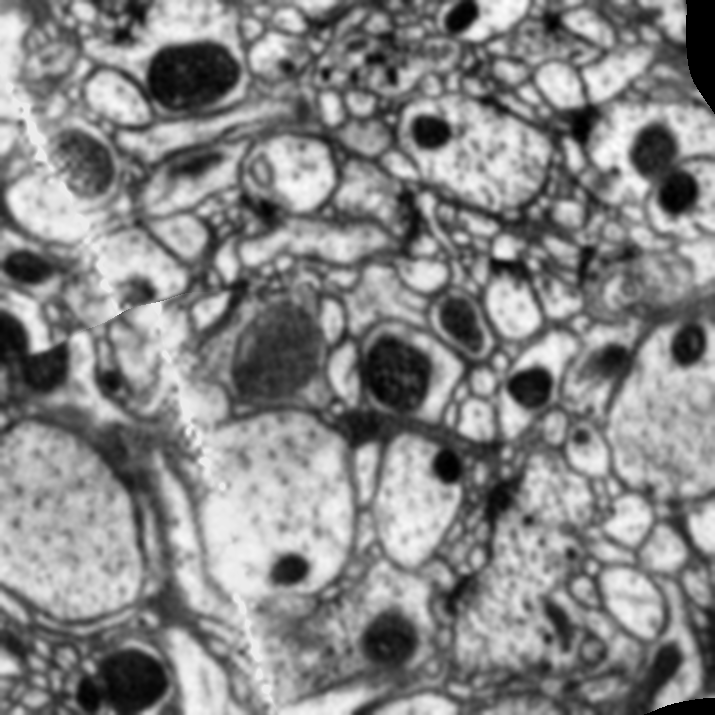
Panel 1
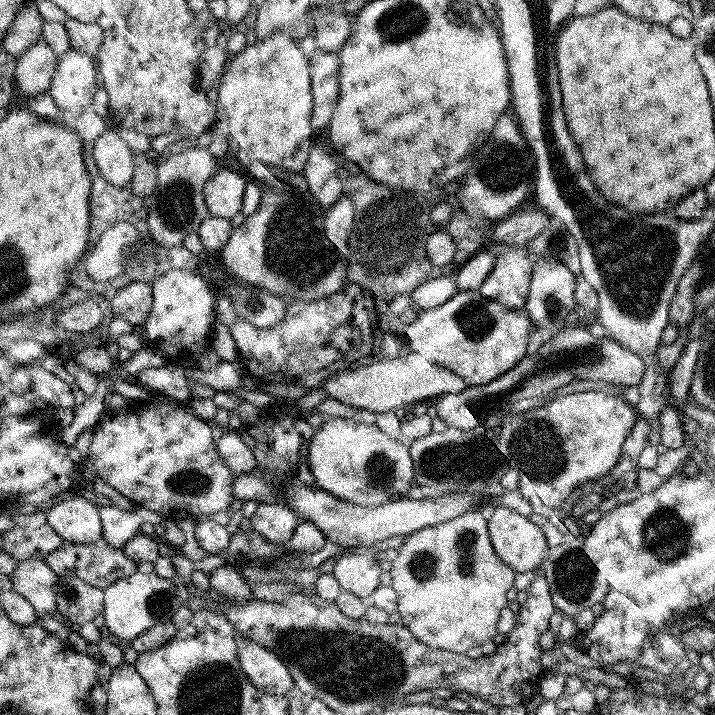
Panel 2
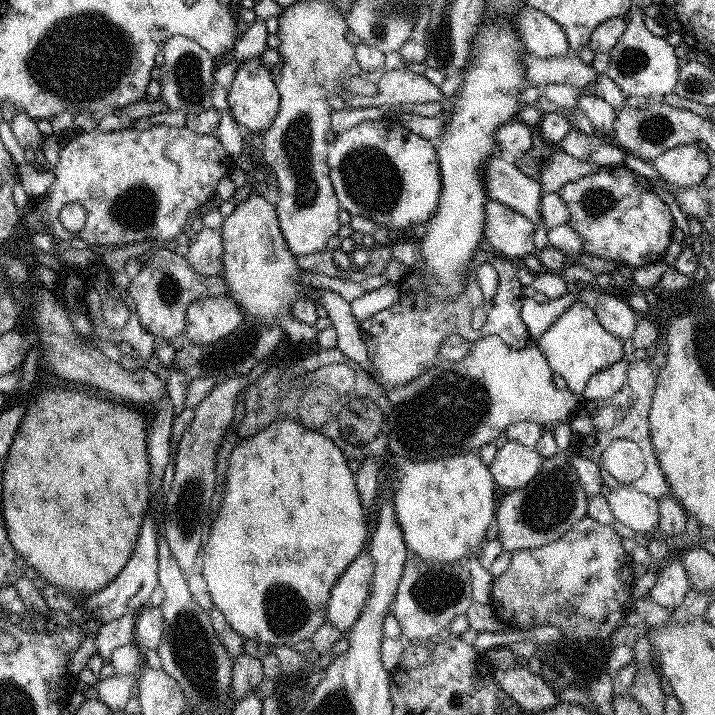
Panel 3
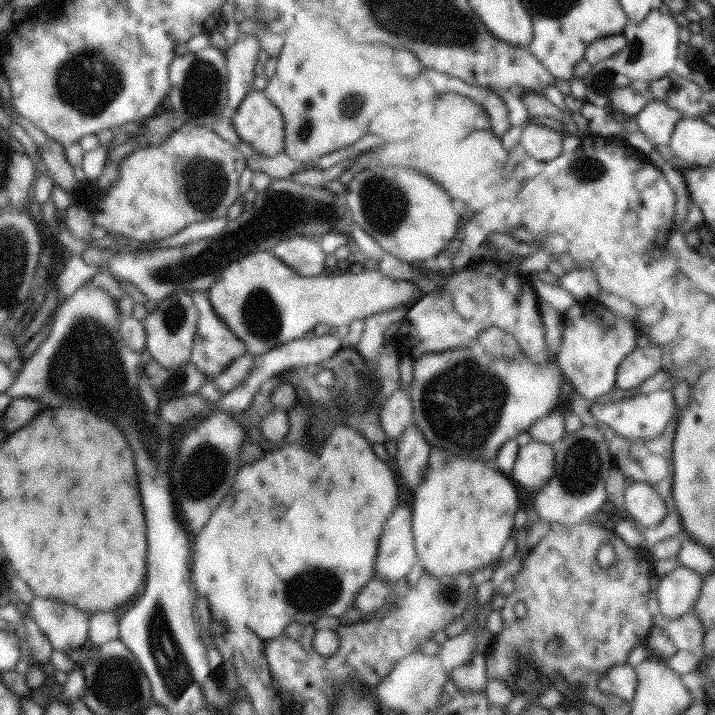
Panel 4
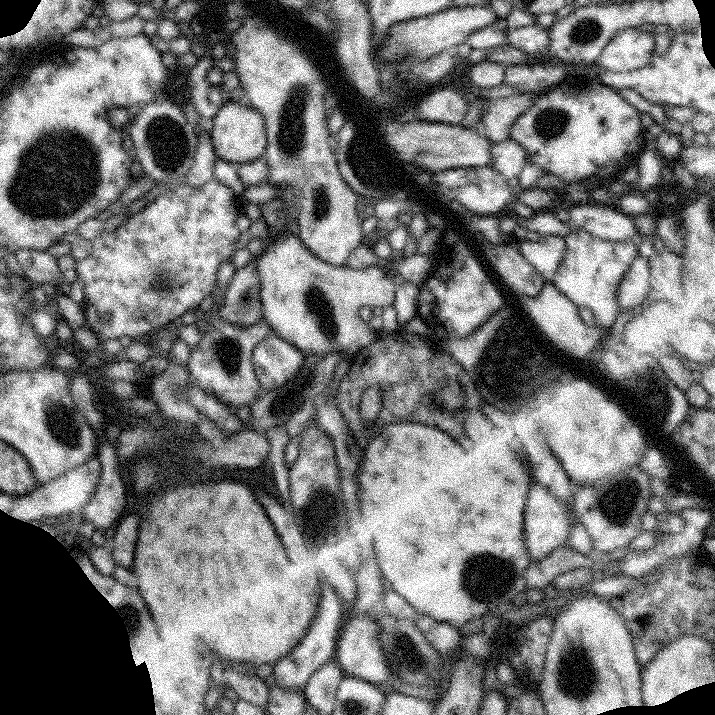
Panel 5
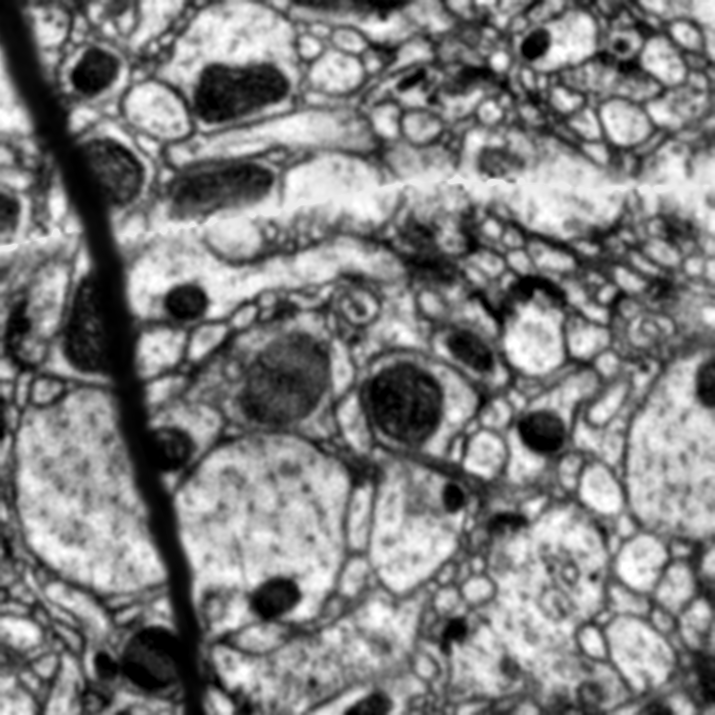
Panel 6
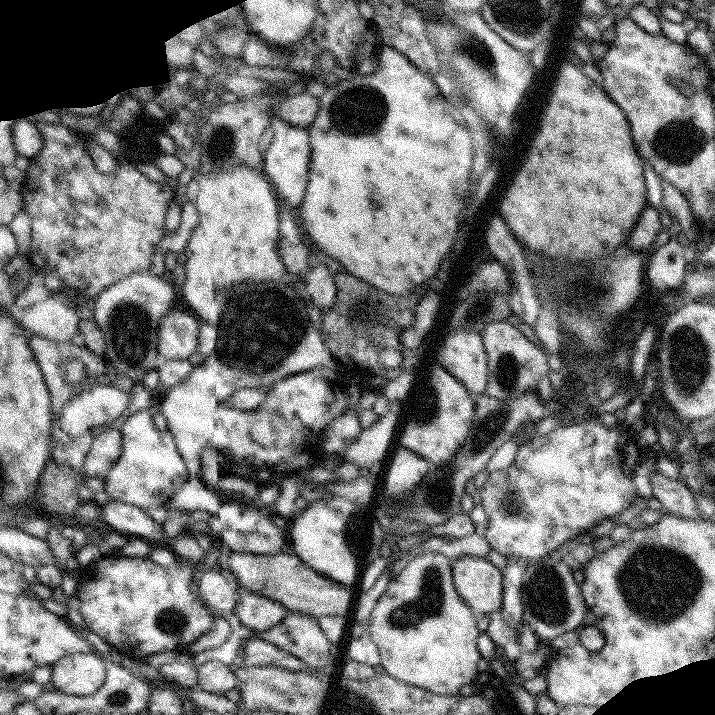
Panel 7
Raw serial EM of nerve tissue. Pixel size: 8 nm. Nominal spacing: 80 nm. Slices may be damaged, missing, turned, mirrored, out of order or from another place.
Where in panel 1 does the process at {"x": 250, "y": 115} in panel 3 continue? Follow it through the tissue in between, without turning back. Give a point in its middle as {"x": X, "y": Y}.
{"x": 108, "y": 94}

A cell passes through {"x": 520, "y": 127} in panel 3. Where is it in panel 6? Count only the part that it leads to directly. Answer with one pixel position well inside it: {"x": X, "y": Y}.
{"x": 418, "y": 127}

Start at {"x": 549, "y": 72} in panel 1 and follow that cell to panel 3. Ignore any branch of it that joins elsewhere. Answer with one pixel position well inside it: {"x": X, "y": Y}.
{"x": 684, "y": 167}

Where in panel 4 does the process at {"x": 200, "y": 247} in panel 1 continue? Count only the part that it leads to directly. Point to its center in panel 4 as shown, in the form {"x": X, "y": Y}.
{"x": 303, "y": 255}

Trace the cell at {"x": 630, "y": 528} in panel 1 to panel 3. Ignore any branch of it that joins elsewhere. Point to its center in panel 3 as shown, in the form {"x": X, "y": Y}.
{"x": 671, "y": 587}

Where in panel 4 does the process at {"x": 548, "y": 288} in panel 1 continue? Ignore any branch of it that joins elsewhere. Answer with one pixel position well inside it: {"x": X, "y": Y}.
{"x": 644, "y": 362}

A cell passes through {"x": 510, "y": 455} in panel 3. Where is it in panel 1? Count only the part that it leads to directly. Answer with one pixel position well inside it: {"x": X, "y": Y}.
{"x": 478, "y": 420}

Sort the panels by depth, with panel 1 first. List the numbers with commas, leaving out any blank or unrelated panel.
1, 6, 2, 4, 7, 5, 3

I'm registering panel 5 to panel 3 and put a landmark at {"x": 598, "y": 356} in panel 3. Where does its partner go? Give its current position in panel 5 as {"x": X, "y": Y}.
{"x": 614, "y": 271}

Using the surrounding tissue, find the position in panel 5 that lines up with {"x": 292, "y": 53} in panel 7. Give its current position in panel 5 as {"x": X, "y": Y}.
{"x": 569, "y": 614}

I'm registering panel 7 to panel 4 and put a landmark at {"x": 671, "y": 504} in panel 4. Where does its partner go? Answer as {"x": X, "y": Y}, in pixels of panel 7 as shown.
{"x": 31, "y": 326}

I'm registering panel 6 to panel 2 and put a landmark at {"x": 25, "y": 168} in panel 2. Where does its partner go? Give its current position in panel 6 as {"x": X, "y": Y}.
{"x": 695, "y": 474}

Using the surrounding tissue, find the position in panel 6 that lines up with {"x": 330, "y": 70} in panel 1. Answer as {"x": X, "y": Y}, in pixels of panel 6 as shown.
{"x": 387, "y": 93}

